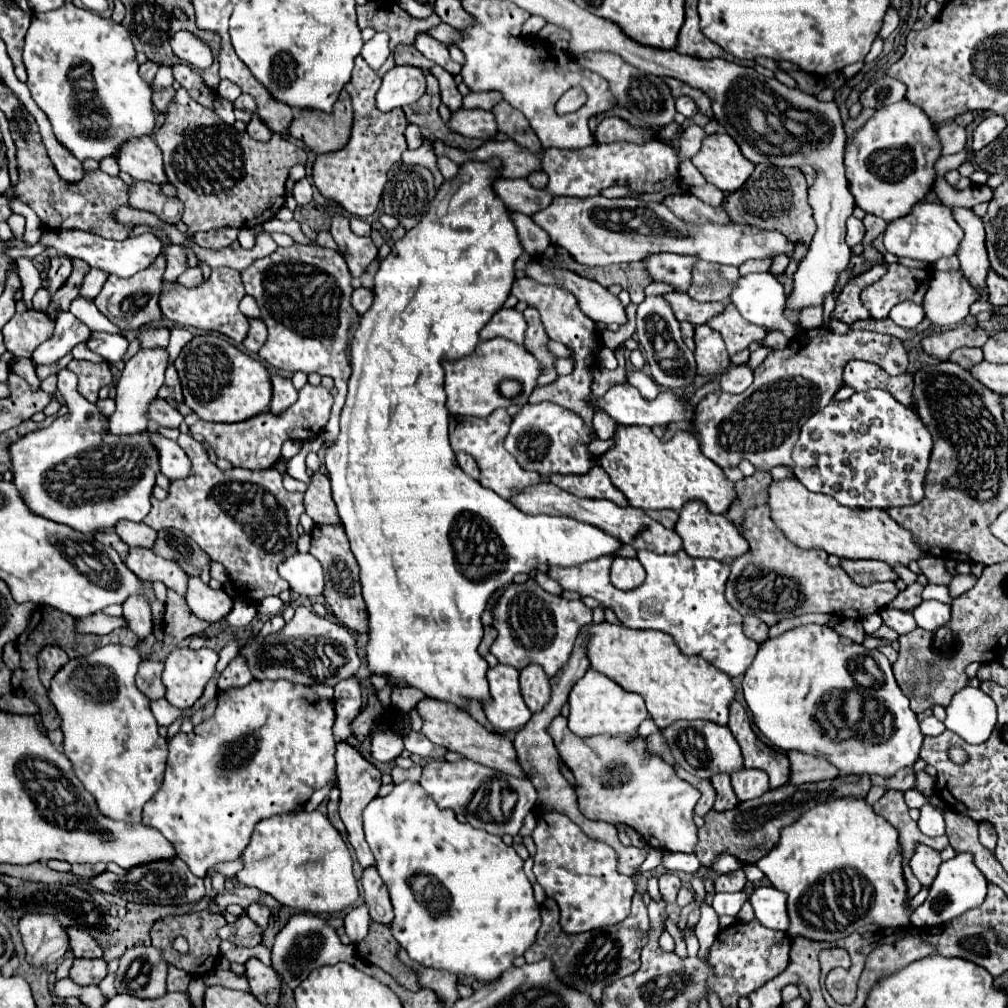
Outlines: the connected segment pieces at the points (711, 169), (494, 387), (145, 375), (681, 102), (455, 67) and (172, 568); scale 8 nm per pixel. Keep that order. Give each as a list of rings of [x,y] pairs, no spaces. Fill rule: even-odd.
[[[727,133],[705,137],[699,153],[691,161],[707,183],[713,183],[725,193],[737,191],[755,169],[755,165],[743,157],[739,145]]]
[[[499,337],[491,341],[481,341],[475,353],[465,359],[445,361],[443,369],[445,369],[445,391],[447,391],[446,407],[450,415],[477,415],[477,417],[487,417],[499,407],[525,405],[541,375],[541,363],[523,345]],[[505,379],[521,383],[521,393],[517,397],[505,399],[499,393],[499,383]]]
[[[143,349],[125,365],[117,381],[117,409],[109,417],[107,431],[113,435],[135,435],[149,429],[149,405],[157,397],[157,391],[163,385],[163,375],[167,369],[167,351],[165,349]]]
[[[679,97],[675,101],[675,107],[677,107],[677,113],[685,115],[687,119],[691,119],[691,117],[697,115],[697,109],[695,109],[695,103],[691,101],[691,97]]]
[[[421,33],[417,39],[415,39],[415,47],[427,57],[431,59],[433,63],[441,65],[445,71],[449,71],[451,75],[459,75],[461,71],[461,65],[455,63],[451,57],[449,57],[449,49],[445,43],[439,43],[435,41],[433,37],[429,37],[427,33]]]
[[[133,547],[125,565],[143,581],[161,581],[167,585],[167,589],[173,589],[179,595],[187,593],[187,575],[179,569],[179,565],[175,565],[175,561],[155,557],[155,553],[149,549]]]

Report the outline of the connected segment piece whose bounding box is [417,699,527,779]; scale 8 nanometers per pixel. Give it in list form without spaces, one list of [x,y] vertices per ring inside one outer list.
[[[425,699],[425,701],[417,703],[417,709],[423,717],[423,729],[421,731],[431,743],[441,745],[447,751],[457,751],[463,757],[467,757],[471,761],[477,761],[481,765],[487,765],[491,769],[497,769],[505,775],[523,777],[523,779],[527,777],[525,771],[521,769],[521,765],[517,763],[517,753],[515,753],[513,743],[505,735],[499,735],[499,733],[493,733],[493,731],[485,729],[473,717],[469,717],[465,711],[457,709],[455,705],[437,701],[437,699]]]

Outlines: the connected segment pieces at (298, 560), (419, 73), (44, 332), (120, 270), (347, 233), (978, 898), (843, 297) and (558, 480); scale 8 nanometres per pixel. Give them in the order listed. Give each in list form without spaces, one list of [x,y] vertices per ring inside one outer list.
[[[295,553],[279,563],[279,575],[289,583],[291,591],[307,597],[323,593],[323,569],[311,553]]]
[[[395,65],[383,75],[383,85],[377,93],[377,105],[383,111],[405,107],[421,99],[425,93],[425,71],[411,65]]]
[[[23,311],[15,313],[13,319],[3,327],[3,337],[5,337],[5,347],[15,355],[15,357],[27,357],[31,359],[33,351],[47,341],[53,333],[51,319],[45,313],[39,311]]]
[[[65,229],[45,231],[41,237],[41,243],[47,247],[53,247],[61,255],[67,255],[71,259],[81,259],[81,261],[89,263],[89,267],[97,267],[107,273],[115,273],[119,277],[131,277],[131,275],[139,273],[141,269],[147,269],[155,261],[155,257],[161,253],[161,247],[163,247],[161,241],[153,233],[129,237],[127,241],[107,241],[107,239],[101,239],[91,233],[65,231]]]
[[[341,215],[333,217],[331,235],[333,235],[335,243],[339,245],[339,253],[347,261],[351,275],[361,277],[361,273],[367,269],[367,265],[377,257],[377,249],[375,249],[371,237],[357,237],[349,229],[349,221]]]
[[[959,853],[953,859],[941,863],[939,875],[937,875],[935,883],[929,889],[927,901],[913,911],[911,921],[913,921],[915,927],[921,927],[921,929],[943,925],[943,923],[959,917],[961,913],[965,913],[969,909],[975,909],[979,903],[983,903],[985,895],[987,895],[987,879],[975,867],[975,863],[973,863],[969,853]]]
[[[873,265],[869,271],[853,277],[837,295],[835,309],[831,313],[831,319],[839,319],[843,323],[855,323],[859,319],[871,319],[871,313],[863,307],[859,295],[865,287],[873,285],[881,279],[881,273],[887,271],[887,265]]]
[[[593,465],[591,473],[585,473],[583,477],[555,475],[549,479],[553,485],[561,487],[563,491],[577,495],[577,497],[583,497],[583,499],[607,499],[607,501],[613,501],[615,505],[623,505],[623,507],[629,505],[625,495],[613,487],[611,479],[607,477],[607,473],[599,465]]]

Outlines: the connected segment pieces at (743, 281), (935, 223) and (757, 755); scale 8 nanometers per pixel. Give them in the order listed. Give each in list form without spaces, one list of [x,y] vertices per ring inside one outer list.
[[[749,273],[745,277],[739,277],[737,285],[729,293],[729,301],[737,307],[741,317],[745,317],[749,323],[755,323],[767,331],[781,331],[787,339],[795,335],[795,323],[783,317],[783,309],[785,309],[783,287],[771,273]]]
[[[923,201],[915,205],[915,209],[907,217],[895,219],[887,225],[883,245],[885,245],[885,251],[897,257],[911,257],[911,259],[919,259],[925,263],[935,263],[941,257],[949,257],[957,253],[961,239],[963,239],[963,229],[953,219],[953,211],[945,207],[943,203]]]
[[[737,701],[731,705],[729,729],[741,747],[747,769],[765,771],[769,775],[771,789],[777,789],[777,787],[783,787],[785,783],[789,783],[789,773],[791,773],[789,767],[791,765],[789,765],[787,755],[777,751],[777,749],[769,749],[767,745],[763,745],[757,739],[757,735],[751,729],[751,723],[749,723],[745,709]]]

